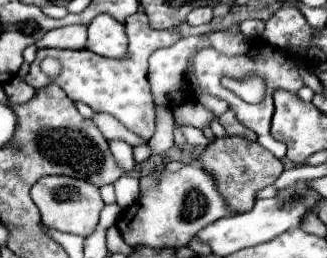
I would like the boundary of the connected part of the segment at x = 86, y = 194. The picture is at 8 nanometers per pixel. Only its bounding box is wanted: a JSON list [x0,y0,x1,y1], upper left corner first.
[31,175,103,237]

